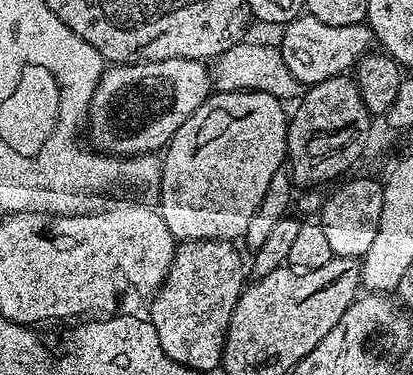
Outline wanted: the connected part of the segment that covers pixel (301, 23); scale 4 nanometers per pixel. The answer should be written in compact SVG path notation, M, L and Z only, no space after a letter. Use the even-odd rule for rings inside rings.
M310 16L294 18L286 23L283 32L283 42L278 43L278 48L283 53L289 72L304 87L316 86L321 80L346 75L372 49L375 42L371 27L366 23L334 26L321 24L321 20Z

